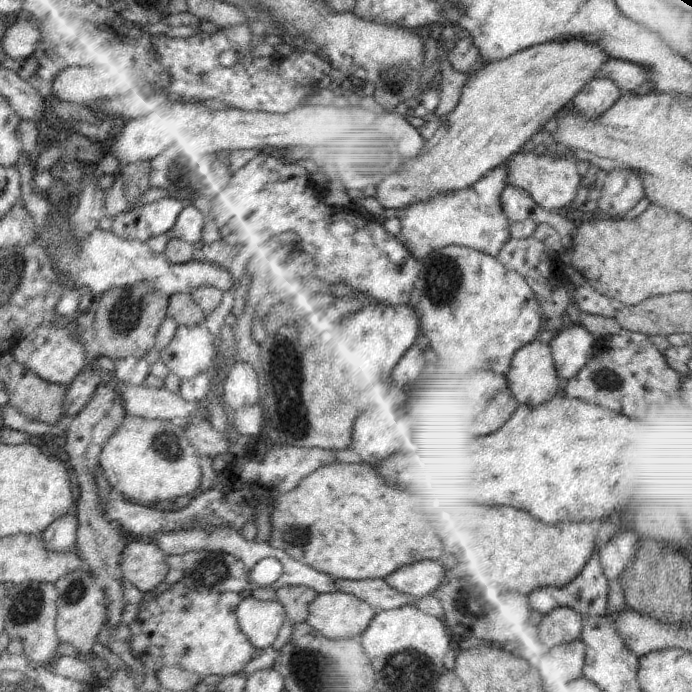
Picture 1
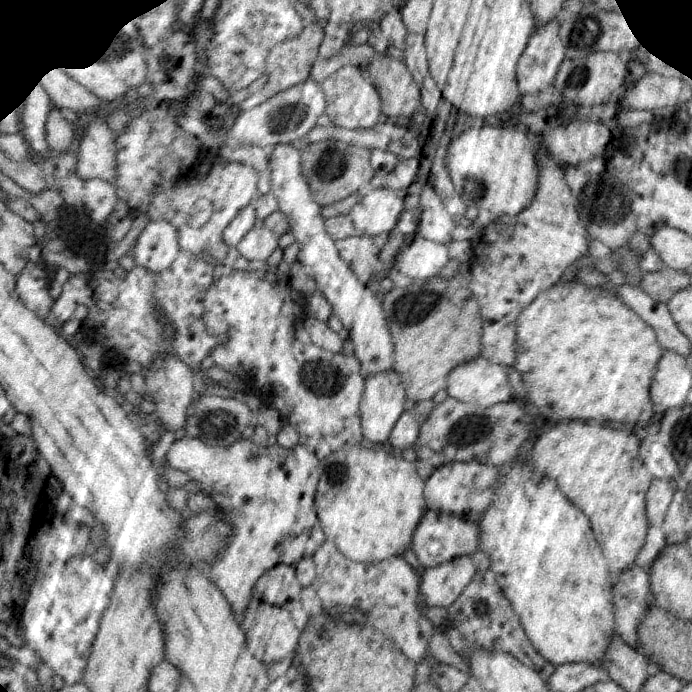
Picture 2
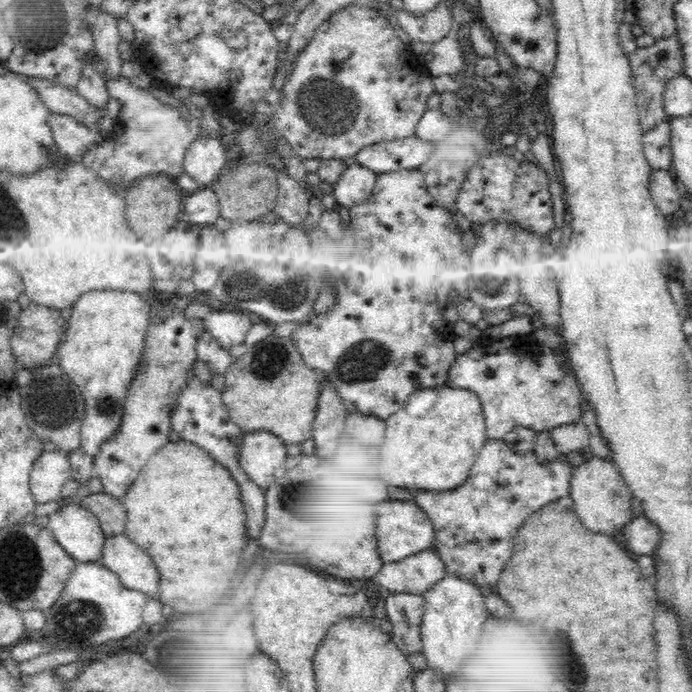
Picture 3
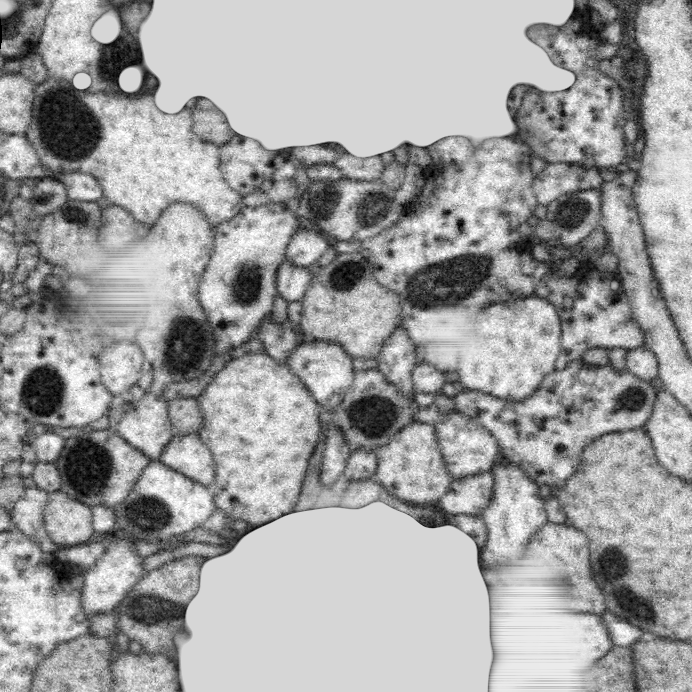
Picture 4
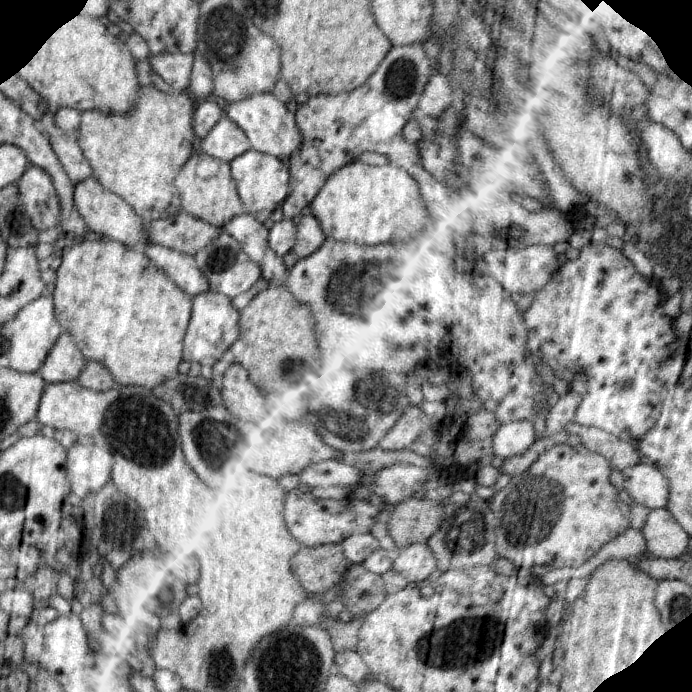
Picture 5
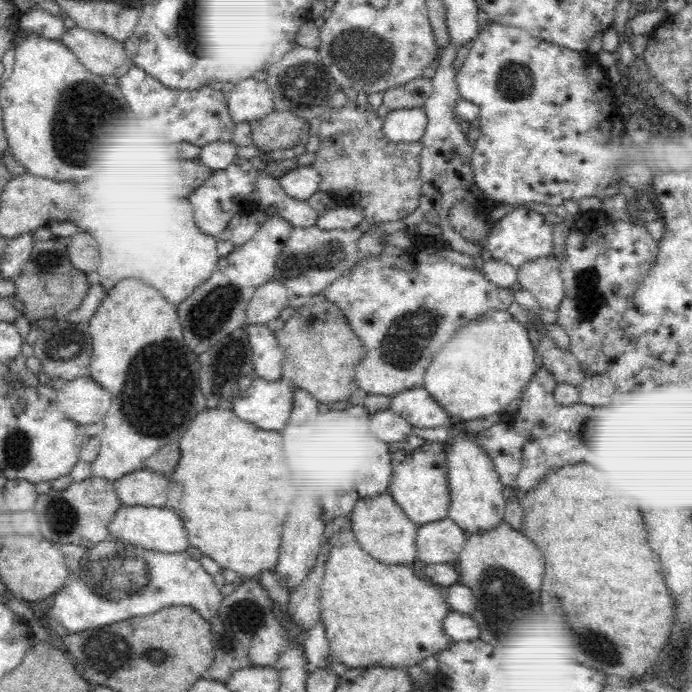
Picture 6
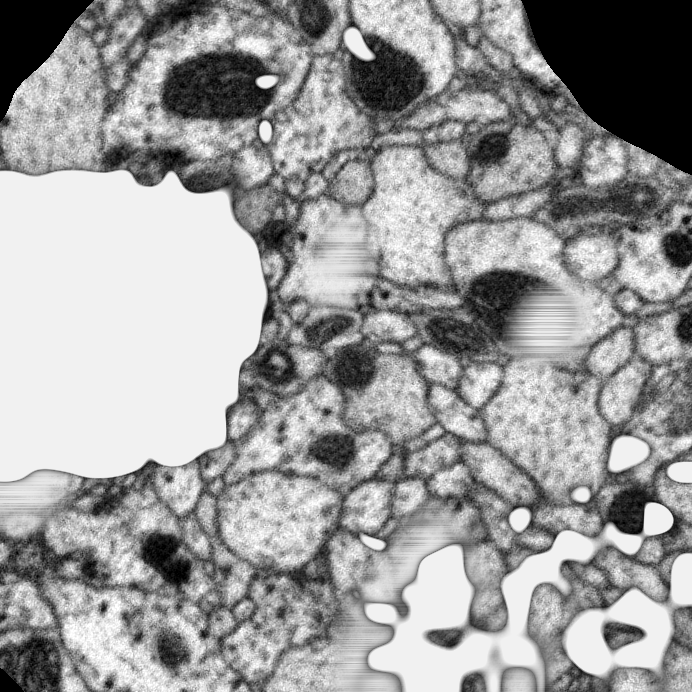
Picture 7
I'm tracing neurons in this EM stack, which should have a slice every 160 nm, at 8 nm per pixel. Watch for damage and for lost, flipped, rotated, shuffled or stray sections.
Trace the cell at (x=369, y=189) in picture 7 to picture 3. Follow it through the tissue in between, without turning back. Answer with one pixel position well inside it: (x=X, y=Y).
(x=152, y=204)

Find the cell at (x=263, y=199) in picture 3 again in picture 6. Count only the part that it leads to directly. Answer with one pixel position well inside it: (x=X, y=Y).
(x=279, y=130)

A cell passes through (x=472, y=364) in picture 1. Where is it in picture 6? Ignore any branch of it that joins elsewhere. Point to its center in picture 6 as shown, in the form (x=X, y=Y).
(x=478, y=373)

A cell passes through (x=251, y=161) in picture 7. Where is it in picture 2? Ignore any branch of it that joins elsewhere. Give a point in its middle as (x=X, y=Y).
(x=352, y=101)

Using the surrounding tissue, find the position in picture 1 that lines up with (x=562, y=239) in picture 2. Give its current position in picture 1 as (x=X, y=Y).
(x=241, y=519)

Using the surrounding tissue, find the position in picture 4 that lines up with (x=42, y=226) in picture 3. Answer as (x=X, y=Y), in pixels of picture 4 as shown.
(x=106, y=126)

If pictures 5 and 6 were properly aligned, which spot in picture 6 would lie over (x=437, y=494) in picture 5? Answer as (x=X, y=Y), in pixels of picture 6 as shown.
(x=307, y=148)

